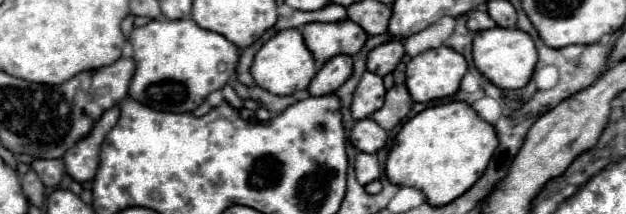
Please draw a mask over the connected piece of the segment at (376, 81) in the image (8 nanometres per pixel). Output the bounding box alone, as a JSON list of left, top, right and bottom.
[351,71,385,121]

